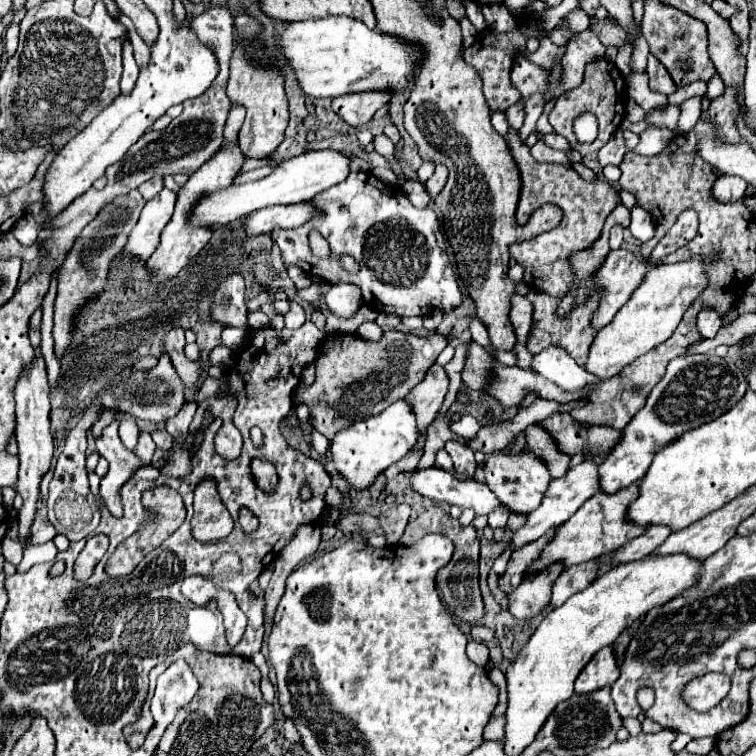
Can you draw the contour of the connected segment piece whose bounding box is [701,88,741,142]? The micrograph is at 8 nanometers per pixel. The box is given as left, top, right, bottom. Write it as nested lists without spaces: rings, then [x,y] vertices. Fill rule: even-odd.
[[[725,88],[725,92],[719,98],[711,100],[711,106],[707,110],[707,114],[703,112],[701,116],[711,116],[715,118],[715,122],[719,122],[719,126],[723,126],[723,136],[727,138],[727,142],[739,142],[741,134],[737,130],[737,122],[735,118],[741,114],[739,102],[735,100],[737,92],[733,88]]]

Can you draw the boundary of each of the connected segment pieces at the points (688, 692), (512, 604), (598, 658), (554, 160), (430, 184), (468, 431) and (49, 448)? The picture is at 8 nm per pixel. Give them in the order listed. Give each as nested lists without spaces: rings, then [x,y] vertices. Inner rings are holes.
[[[709,672],[709,674],[693,678],[683,688],[681,698],[687,704],[687,708],[695,712],[705,712],[711,706],[715,706],[715,702],[721,702],[727,690],[729,690],[729,678],[725,674]]]
[[[553,562],[543,568],[537,576],[525,580],[519,588],[515,588],[509,594],[509,612],[521,620],[535,618],[549,604],[553,580],[561,574],[561,570],[563,562]]]
[[[605,646],[591,658],[591,662],[581,670],[579,678],[575,680],[575,692],[591,692],[613,684],[619,678],[619,664],[615,658],[613,646]]]
[[[537,142],[535,146],[531,146],[531,156],[537,160],[537,162],[551,162],[551,164],[563,164],[563,166],[571,166],[569,158],[559,152],[559,150],[553,150],[541,142]]]
[[[437,166],[437,168],[435,168],[435,174],[425,182],[427,194],[429,194],[431,198],[435,198],[435,196],[441,192],[441,188],[445,186],[445,182],[447,182],[447,166]]]
[[[470,414],[463,415],[460,421],[452,422],[450,425],[451,432],[463,438],[473,438],[479,432],[479,428],[481,428],[479,420],[475,420]]]
[[[37,352],[35,362],[29,366],[29,370],[23,370],[23,378],[19,380],[19,386],[15,388],[15,402],[17,402],[17,426],[19,426],[19,482],[17,482],[17,492],[23,496],[25,504],[19,510],[19,538],[21,542],[25,540],[29,526],[35,516],[35,502],[39,496],[39,482],[41,476],[49,470],[51,456],[53,456],[53,438],[49,432],[49,382],[47,382],[47,370],[41,354]]]

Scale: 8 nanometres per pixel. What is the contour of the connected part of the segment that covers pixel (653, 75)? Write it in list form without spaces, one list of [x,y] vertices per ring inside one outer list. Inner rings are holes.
[[[649,54],[649,64],[647,64],[647,74],[649,74],[649,88],[653,92],[661,92],[665,96],[673,94],[677,90],[671,74],[667,72],[667,68],[653,56]]]

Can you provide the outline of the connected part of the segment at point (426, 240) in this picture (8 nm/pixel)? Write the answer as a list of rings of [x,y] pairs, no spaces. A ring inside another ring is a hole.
[[[351,172],[349,180],[320,192],[313,200],[317,208],[325,212],[323,218],[315,218],[315,222],[307,222],[307,226],[299,230],[271,232],[271,240],[279,246],[285,266],[299,266],[309,276],[331,284],[357,284],[365,304],[373,306],[377,312],[389,312],[401,318],[425,316],[429,310],[449,312],[461,304],[461,286],[447,260],[445,238],[431,208],[417,210],[401,188],[391,190],[391,186],[385,184],[383,188],[372,186],[366,172]],[[311,230],[321,232],[335,256],[353,256],[361,264],[359,274],[347,274],[335,260],[315,258],[307,244]],[[383,240],[391,246],[383,246]]]

